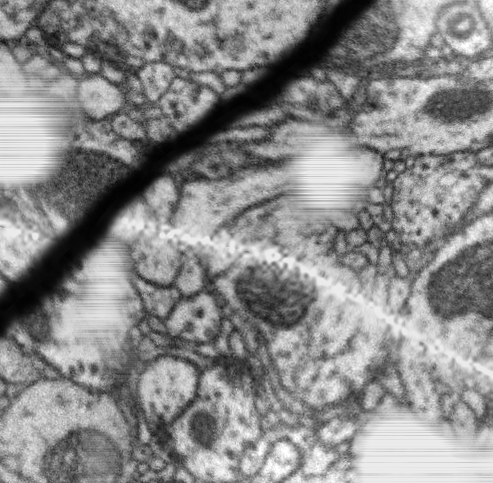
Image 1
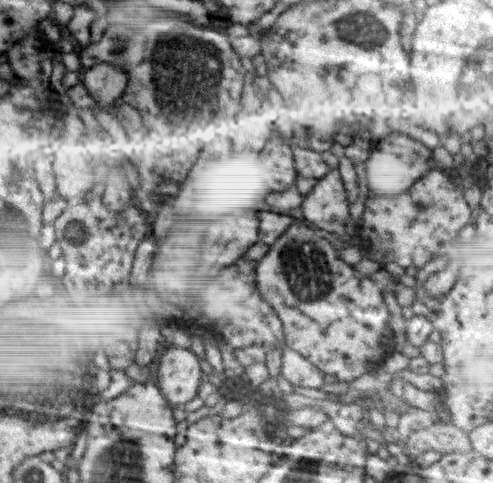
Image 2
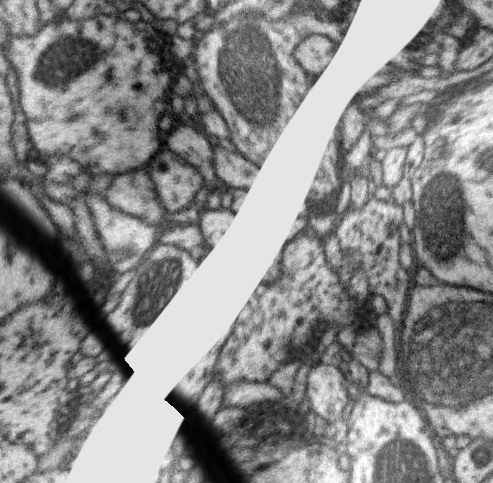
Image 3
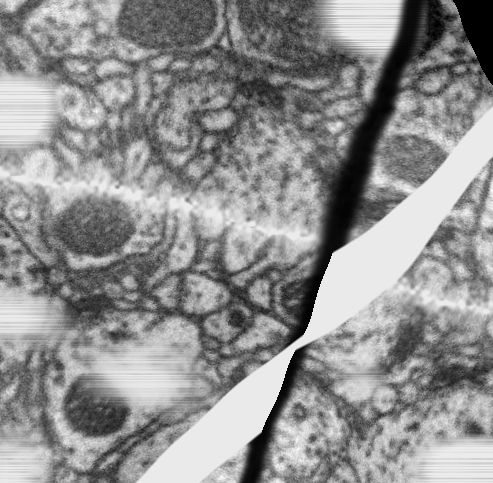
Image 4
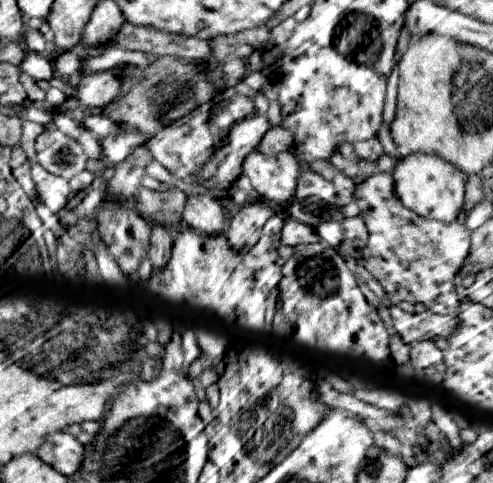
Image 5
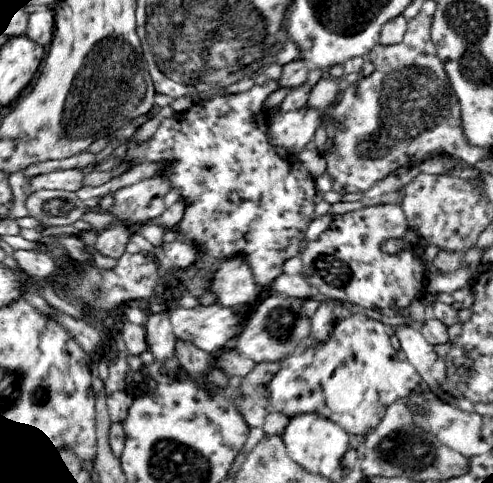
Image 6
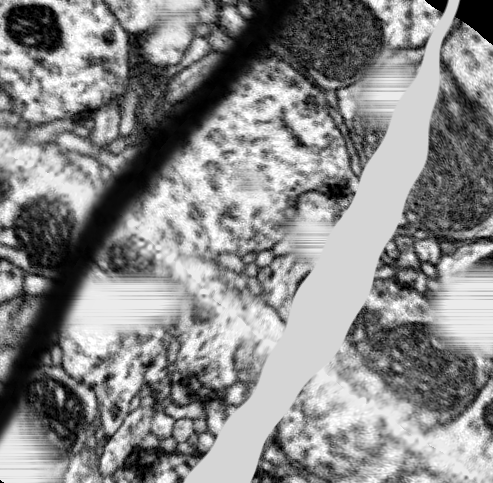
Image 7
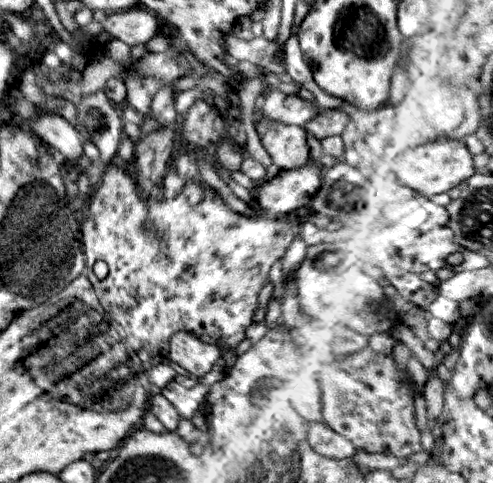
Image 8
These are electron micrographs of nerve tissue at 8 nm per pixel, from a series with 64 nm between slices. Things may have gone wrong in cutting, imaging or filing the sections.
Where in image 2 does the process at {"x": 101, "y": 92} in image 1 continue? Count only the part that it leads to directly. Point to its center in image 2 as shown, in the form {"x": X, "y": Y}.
{"x": 103, "y": 83}

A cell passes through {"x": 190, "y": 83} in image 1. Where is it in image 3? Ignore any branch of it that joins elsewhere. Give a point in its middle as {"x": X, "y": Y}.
{"x": 394, "y": 163}

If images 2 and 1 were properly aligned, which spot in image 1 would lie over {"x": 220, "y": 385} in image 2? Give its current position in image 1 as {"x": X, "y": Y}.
{"x": 364, "y": 206}

